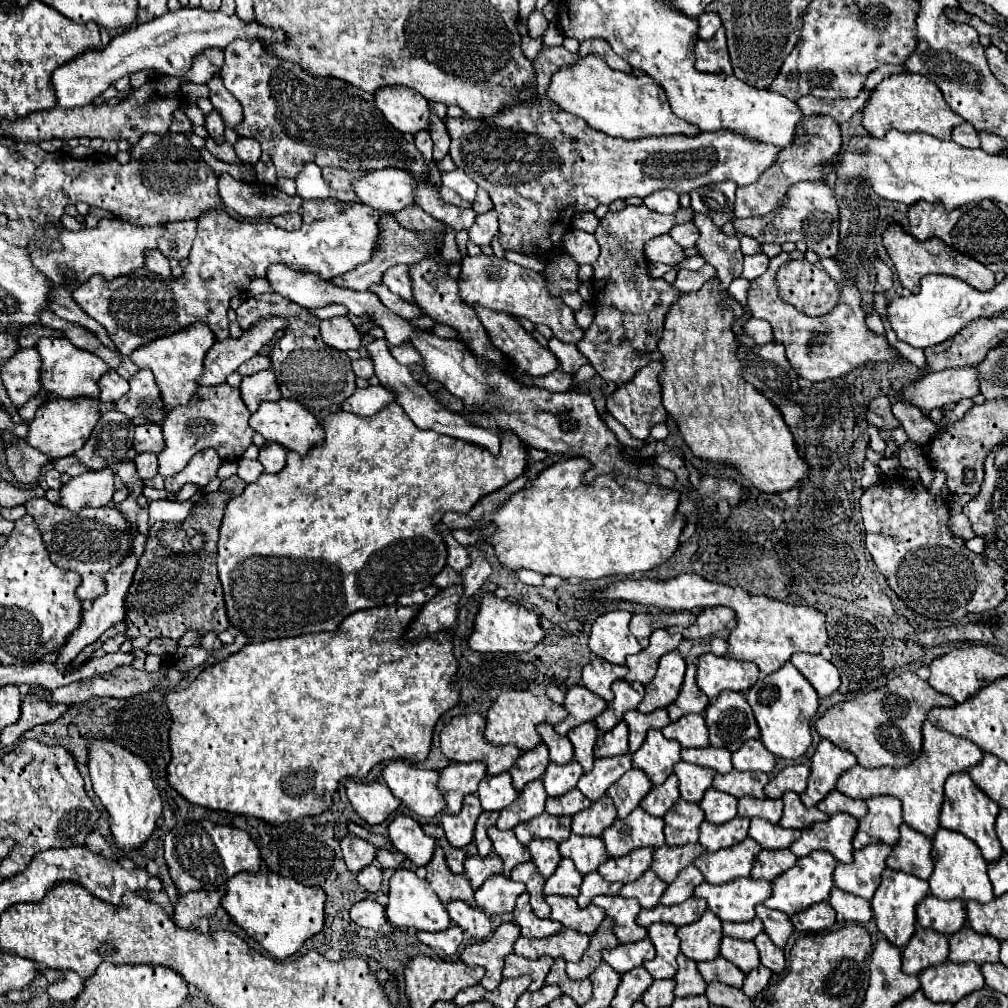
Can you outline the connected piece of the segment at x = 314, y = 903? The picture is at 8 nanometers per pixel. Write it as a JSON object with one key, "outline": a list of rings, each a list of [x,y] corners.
{"outline":[[[240,872],[226,884],[222,908],[274,958],[288,958],[300,950],[306,938],[322,930],[324,890],[304,886],[292,878],[264,872]]]}

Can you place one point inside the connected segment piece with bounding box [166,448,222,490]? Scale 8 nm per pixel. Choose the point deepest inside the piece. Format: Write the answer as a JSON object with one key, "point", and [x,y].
{"point":[201,470]}

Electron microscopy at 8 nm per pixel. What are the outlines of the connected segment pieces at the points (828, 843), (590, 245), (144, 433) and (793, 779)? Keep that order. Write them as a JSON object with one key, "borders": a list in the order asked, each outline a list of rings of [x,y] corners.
{"borders":[[[[832,814],[828,822],[812,824],[802,830],[802,836],[790,846],[796,856],[808,856],[814,850],[830,852],[838,862],[852,862],[852,838],[858,820],[850,814]]],[[[566,230],[564,238],[562,238],[562,250],[574,258],[576,264],[594,264],[598,254],[600,254],[600,246],[594,238],[594,234],[588,234],[584,230]]],[[[142,424],[136,426],[136,438],[134,438],[136,452],[152,452],[160,454],[164,450],[164,434],[158,424]]],[[[788,766],[784,770],[780,770],[768,784],[764,794],[768,798],[782,798],[784,792],[792,790],[796,794],[802,794],[806,790],[806,780],[808,780],[810,770],[806,766]]]]}

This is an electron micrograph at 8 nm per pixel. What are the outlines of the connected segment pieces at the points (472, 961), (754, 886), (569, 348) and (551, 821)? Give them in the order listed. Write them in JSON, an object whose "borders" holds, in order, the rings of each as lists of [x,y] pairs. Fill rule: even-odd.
{"borders":[[[[512,922],[500,924],[494,934],[480,944],[466,946],[460,954],[462,962],[468,966],[484,966],[486,974],[482,978],[482,986],[486,990],[494,990],[502,982],[502,966],[504,958],[512,952],[514,942],[520,936],[520,928]]],[[[736,878],[732,882],[714,886],[702,882],[696,890],[696,898],[704,898],[708,908],[724,922],[748,922],[756,916],[756,904],[762,904],[768,894],[772,894],[772,884],[768,880]]],[[[552,338],[552,340],[548,342],[548,348],[550,348],[552,354],[556,354],[556,358],[558,358],[558,362],[560,362],[560,370],[566,372],[566,374],[576,374],[580,366],[590,364],[590,362],[584,358],[584,354],[578,352],[576,344],[566,344],[566,342],[558,340],[558,338]]],[[[540,814],[536,818],[532,818],[530,822],[518,824],[514,828],[516,838],[526,846],[530,840],[534,838],[550,838],[554,842],[562,842],[568,840],[570,836],[570,816],[550,816],[550,814]]]]}

